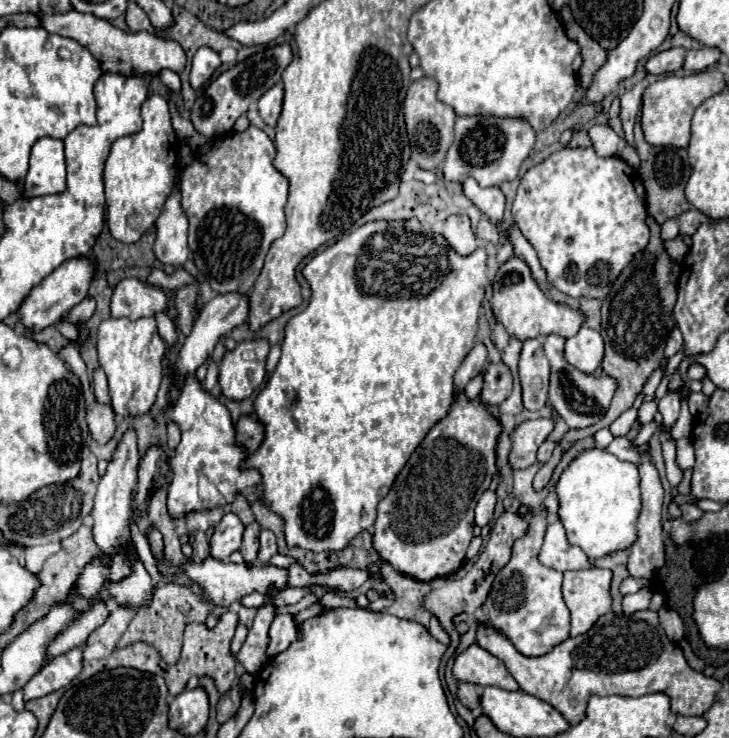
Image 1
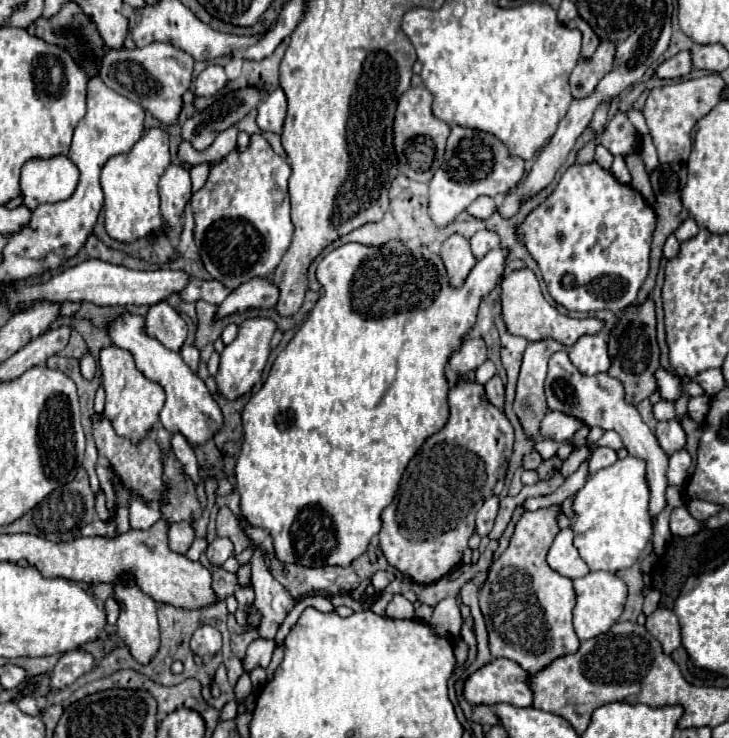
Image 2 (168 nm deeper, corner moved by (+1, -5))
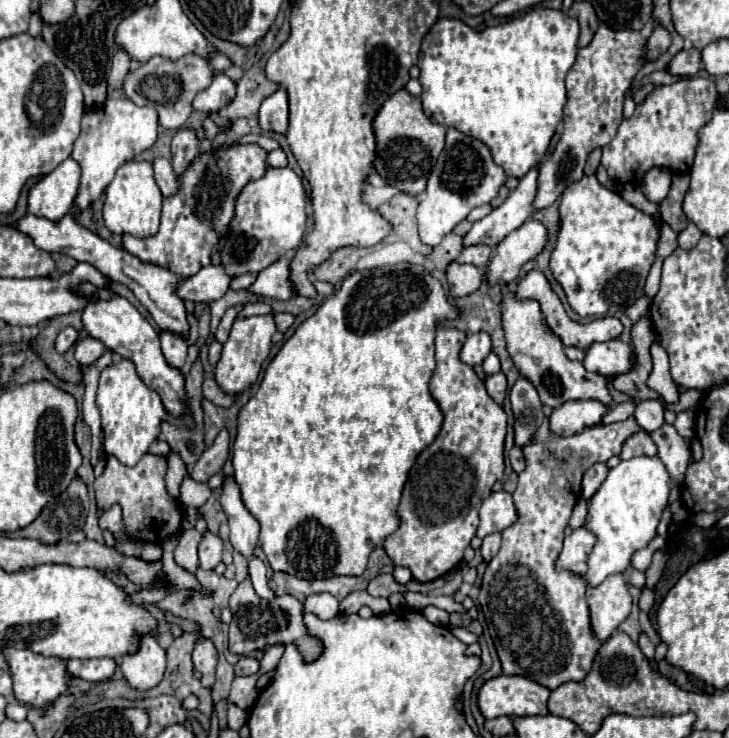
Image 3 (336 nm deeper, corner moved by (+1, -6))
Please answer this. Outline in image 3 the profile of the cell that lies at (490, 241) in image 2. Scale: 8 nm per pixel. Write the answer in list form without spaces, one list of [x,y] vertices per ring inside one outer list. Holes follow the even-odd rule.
[[[471,245],[461,251],[461,255],[457,257],[457,263],[471,263],[475,267],[485,267],[489,263],[489,255],[491,255],[491,247]]]

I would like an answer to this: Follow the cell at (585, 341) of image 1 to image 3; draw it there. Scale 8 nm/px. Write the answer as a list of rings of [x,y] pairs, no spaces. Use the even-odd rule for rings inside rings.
[[[621,339],[593,343],[585,351],[583,365],[587,371],[599,373],[603,377],[615,377],[631,371],[631,367],[635,365],[635,353]]]

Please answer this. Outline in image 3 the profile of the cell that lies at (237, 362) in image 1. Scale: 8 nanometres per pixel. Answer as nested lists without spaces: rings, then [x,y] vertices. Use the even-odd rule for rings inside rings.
[[[261,315],[261,317],[243,317],[235,319],[229,339],[223,345],[221,359],[215,367],[215,383],[219,389],[227,395],[239,395],[249,385],[257,381],[257,375],[261,371],[263,361],[269,357],[271,351],[271,335],[275,333],[275,321],[273,315]]]

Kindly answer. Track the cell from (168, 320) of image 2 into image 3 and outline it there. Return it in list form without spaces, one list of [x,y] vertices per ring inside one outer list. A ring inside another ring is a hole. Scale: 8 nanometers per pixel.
[[[163,331],[161,347],[163,347],[163,355],[169,361],[169,365],[175,369],[181,369],[185,363],[185,357],[187,357],[187,343],[181,337],[177,337],[169,331]]]

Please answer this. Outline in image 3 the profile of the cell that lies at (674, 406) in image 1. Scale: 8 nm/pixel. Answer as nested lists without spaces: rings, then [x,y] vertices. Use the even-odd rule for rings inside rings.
[[[667,423],[649,435],[655,441],[655,445],[659,447],[657,455],[663,461],[663,465],[667,467],[667,473],[671,475],[673,485],[681,487],[681,483],[685,481],[685,471],[687,471],[689,459],[691,459],[687,441],[675,431],[673,425],[667,425]]]

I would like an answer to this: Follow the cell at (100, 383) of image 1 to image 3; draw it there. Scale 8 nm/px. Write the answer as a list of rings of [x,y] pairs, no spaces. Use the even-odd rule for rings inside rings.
[[[83,335],[75,345],[75,359],[81,365],[89,365],[89,363],[97,361],[103,355],[103,351],[105,351],[105,345],[99,339]]]

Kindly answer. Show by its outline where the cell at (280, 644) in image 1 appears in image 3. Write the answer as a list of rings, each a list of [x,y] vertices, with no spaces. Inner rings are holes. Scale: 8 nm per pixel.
[[[241,657],[235,665],[235,675],[253,675],[259,671],[259,661],[253,657]]]

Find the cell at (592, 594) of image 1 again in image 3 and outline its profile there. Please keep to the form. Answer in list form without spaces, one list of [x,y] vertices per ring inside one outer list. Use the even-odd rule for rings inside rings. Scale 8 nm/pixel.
[[[609,575],[601,585],[587,589],[591,625],[597,639],[609,639],[631,613],[631,595],[625,577]]]

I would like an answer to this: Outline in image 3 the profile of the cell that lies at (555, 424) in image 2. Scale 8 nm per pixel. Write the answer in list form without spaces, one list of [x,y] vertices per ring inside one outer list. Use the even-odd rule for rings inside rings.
[[[577,399],[565,403],[559,409],[553,409],[549,421],[551,421],[551,429],[557,435],[575,435],[589,425],[601,423],[607,411],[609,407],[603,407],[603,403],[599,403],[597,399]]]

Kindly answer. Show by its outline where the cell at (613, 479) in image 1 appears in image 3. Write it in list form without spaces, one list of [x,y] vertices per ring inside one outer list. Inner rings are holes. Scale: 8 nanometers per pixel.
[[[633,457],[609,471],[607,479],[589,501],[589,521],[585,523],[585,527],[597,537],[585,573],[591,587],[603,583],[607,575],[623,573],[629,567],[633,553],[647,547],[655,537],[655,529],[669,503],[669,491],[671,477],[659,457]]]

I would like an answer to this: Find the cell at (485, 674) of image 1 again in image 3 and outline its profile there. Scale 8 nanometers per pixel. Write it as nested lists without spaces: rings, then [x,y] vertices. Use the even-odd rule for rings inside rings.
[[[499,675],[487,681],[479,691],[479,709],[485,719],[495,717],[529,717],[547,715],[551,691],[527,677]]]

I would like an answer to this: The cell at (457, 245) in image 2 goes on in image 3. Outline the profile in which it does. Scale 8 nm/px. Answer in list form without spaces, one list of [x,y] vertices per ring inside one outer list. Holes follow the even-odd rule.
[[[453,261],[447,269],[447,281],[449,281],[451,297],[461,299],[461,297],[467,297],[479,289],[481,273],[475,265],[459,265]]]

